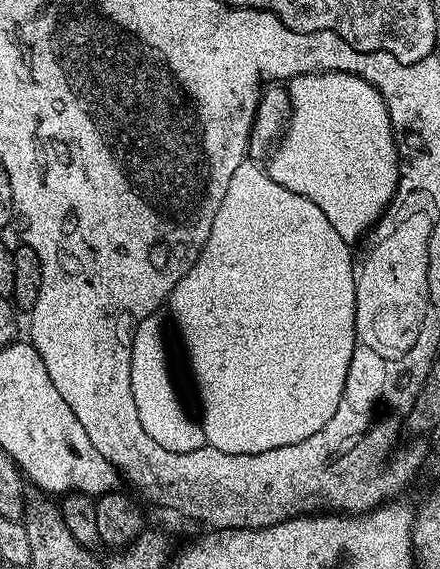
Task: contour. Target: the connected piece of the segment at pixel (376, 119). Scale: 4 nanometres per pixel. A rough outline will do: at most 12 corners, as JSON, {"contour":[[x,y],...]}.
{"contour":[[299,73],[266,174],[357,243],[390,206],[378,88]]}

